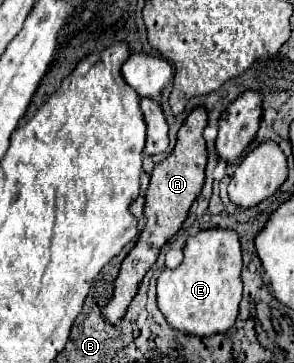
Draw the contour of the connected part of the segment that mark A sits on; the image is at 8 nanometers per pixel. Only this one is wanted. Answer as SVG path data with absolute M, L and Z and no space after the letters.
M196 107L188 119L184 121L184 125L178 131L178 141L176 147L172 149L170 157L166 157L160 165L156 165L150 173L150 187L146 193L146 205L144 205L144 213L146 213L146 227L140 233L136 245L132 247L132 251L124 257L122 267L120 267L120 275L116 279L116 289L114 289L114 297L112 301L104 307L102 315L108 323L118 323L124 315L126 309L130 305L130 301L134 299L138 285L142 281L142 277L146 275L146 271L154 265L154 261L158 259L160 249L168 243L168 239L178 233L178 229L182 227L190 205L196 201L196 197L200 195L200 189L204 185L204 169L206 169L206 161L208 161L208 151L206 151L206 141L202 137L204 127L208 123L208 113L204 107Z

